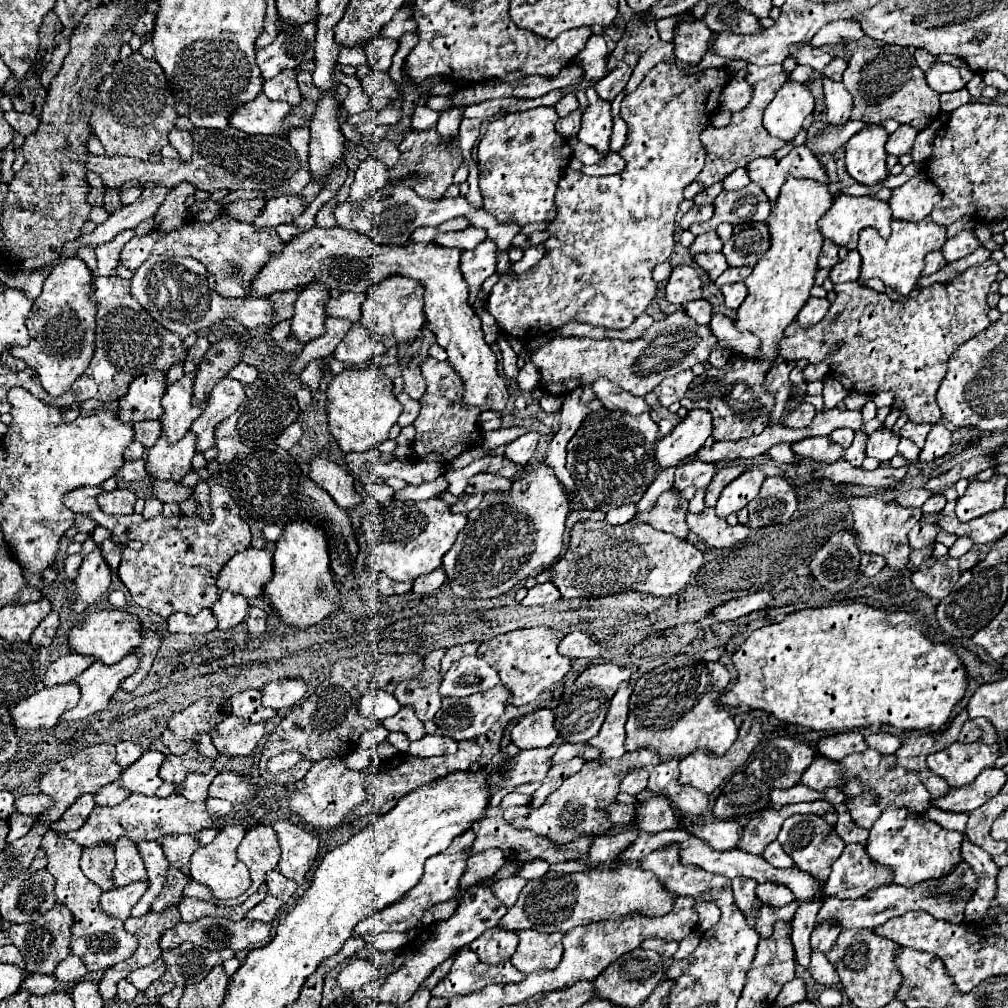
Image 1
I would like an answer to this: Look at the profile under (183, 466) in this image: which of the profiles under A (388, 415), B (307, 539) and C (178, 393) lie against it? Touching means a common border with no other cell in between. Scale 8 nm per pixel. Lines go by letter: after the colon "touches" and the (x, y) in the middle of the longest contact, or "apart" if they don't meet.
A: apart
B: apart
C: touches (177, 440)

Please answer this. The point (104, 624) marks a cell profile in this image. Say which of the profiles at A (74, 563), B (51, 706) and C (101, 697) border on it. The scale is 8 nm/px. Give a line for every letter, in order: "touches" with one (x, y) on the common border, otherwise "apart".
A: apart
B: apart
C: touches (113, 663)

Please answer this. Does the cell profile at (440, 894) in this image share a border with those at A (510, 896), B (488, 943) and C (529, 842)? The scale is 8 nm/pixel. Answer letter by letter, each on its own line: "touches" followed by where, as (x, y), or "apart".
A: apart
B: apart
C: touches (473, 840)

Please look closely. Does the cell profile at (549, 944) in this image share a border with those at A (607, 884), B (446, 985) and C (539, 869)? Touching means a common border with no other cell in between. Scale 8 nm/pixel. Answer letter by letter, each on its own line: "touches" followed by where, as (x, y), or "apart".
A: touches (551, 932)
B: touches (517, 967)
C: apart

